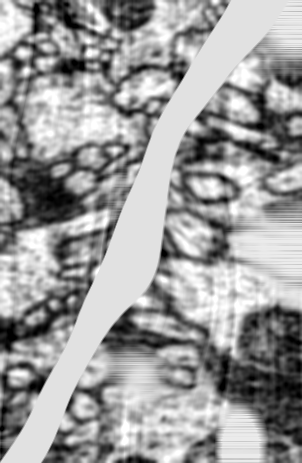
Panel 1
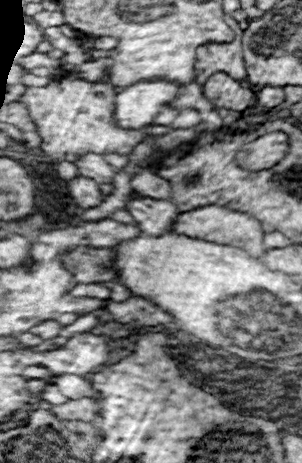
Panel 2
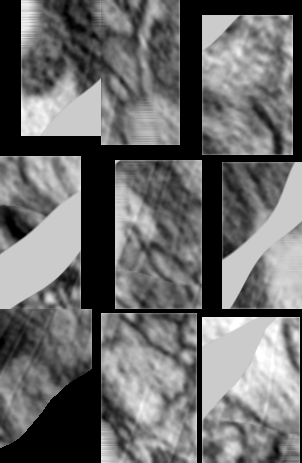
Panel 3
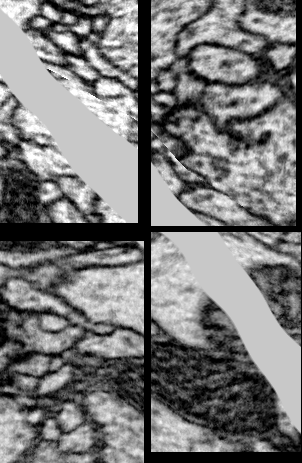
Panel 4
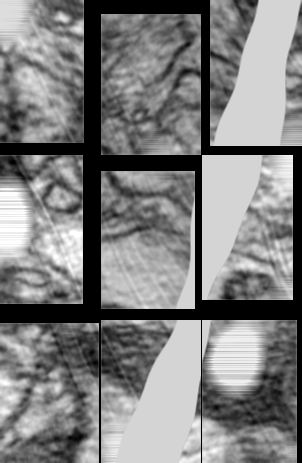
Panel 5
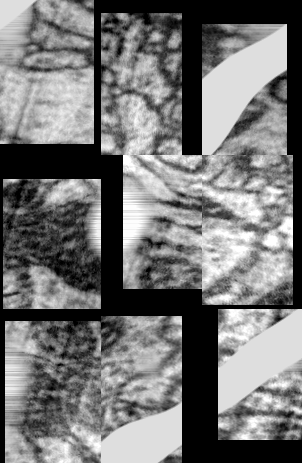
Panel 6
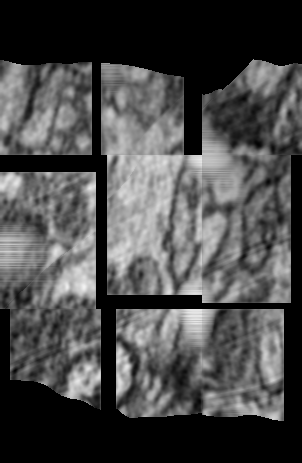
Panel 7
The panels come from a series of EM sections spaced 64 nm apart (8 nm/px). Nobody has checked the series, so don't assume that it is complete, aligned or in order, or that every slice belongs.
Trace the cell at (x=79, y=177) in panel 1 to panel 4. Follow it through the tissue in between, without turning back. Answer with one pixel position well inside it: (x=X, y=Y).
(x=64, y=214)

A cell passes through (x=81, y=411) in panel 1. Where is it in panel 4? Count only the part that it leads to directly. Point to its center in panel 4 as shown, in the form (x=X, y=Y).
(x=72, y=414)

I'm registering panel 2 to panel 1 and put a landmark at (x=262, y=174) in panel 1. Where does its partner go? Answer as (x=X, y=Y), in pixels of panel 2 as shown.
(x=237, y=152)

